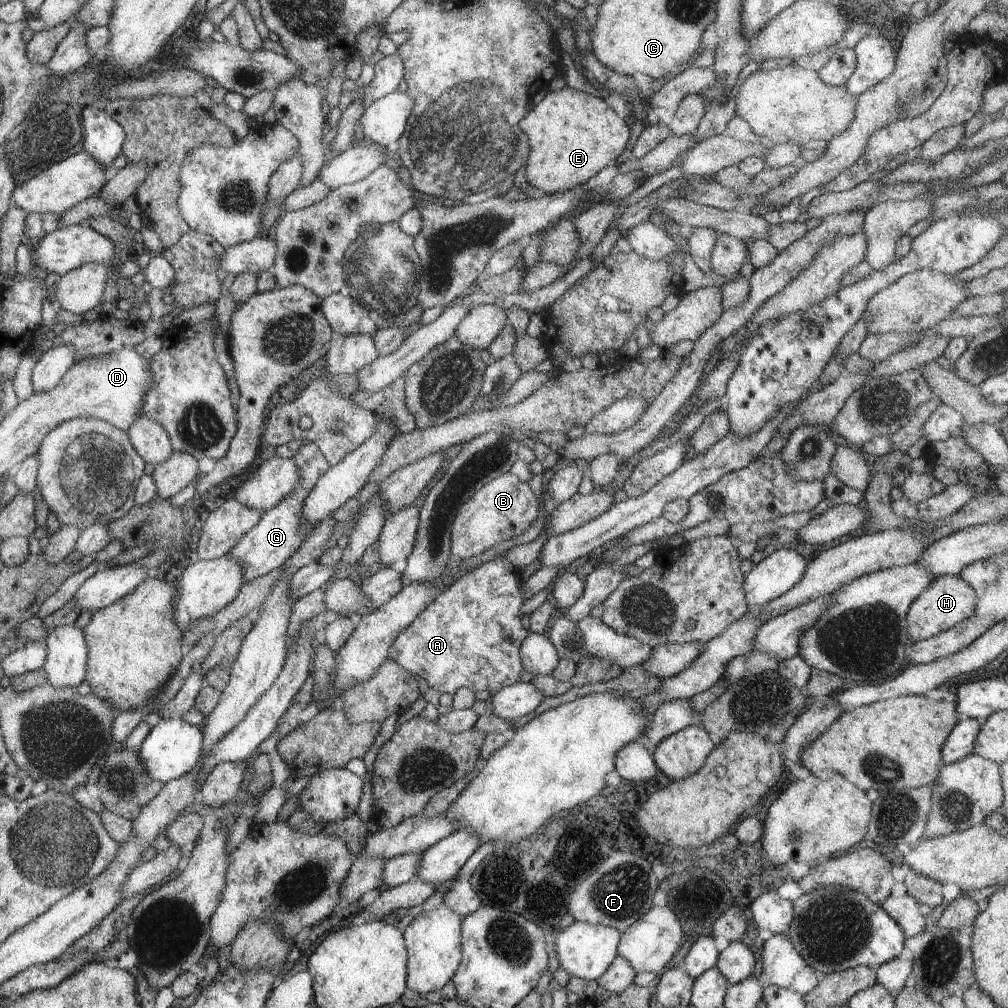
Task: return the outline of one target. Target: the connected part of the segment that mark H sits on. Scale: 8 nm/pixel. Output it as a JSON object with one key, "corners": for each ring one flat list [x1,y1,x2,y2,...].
{"corners":[[960,575,936,576,926,590,912,602,907,612,907,629,911,643,927,639,952,628,974,614,976,591]]}

